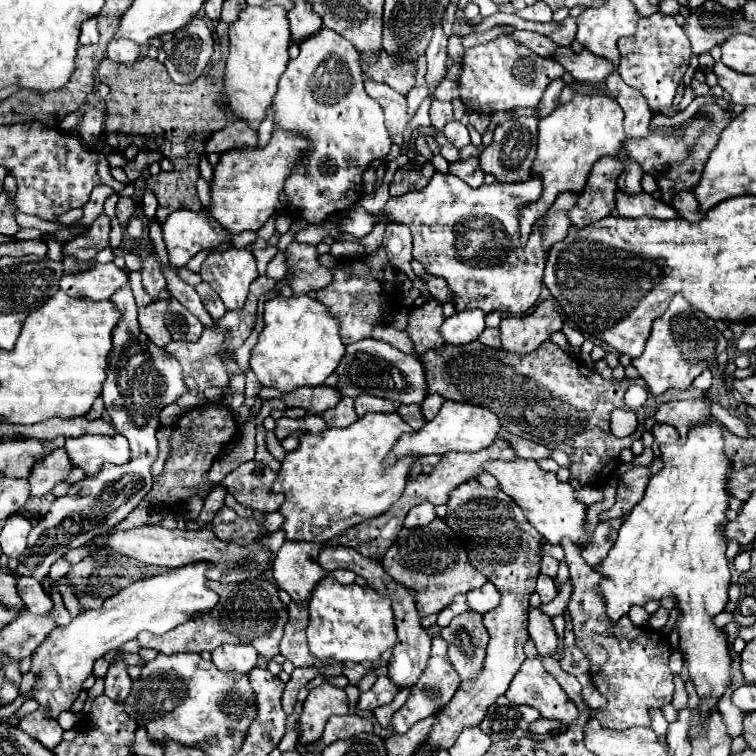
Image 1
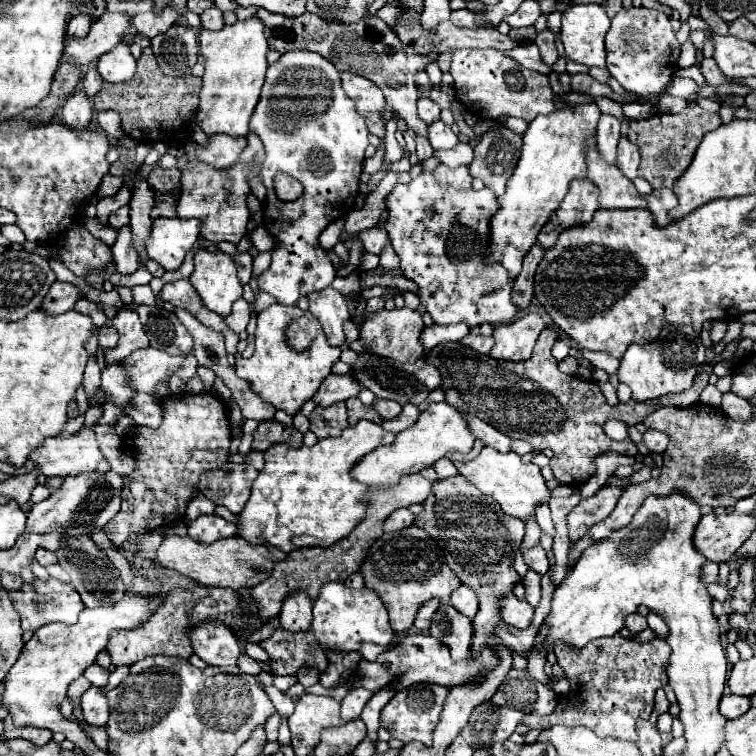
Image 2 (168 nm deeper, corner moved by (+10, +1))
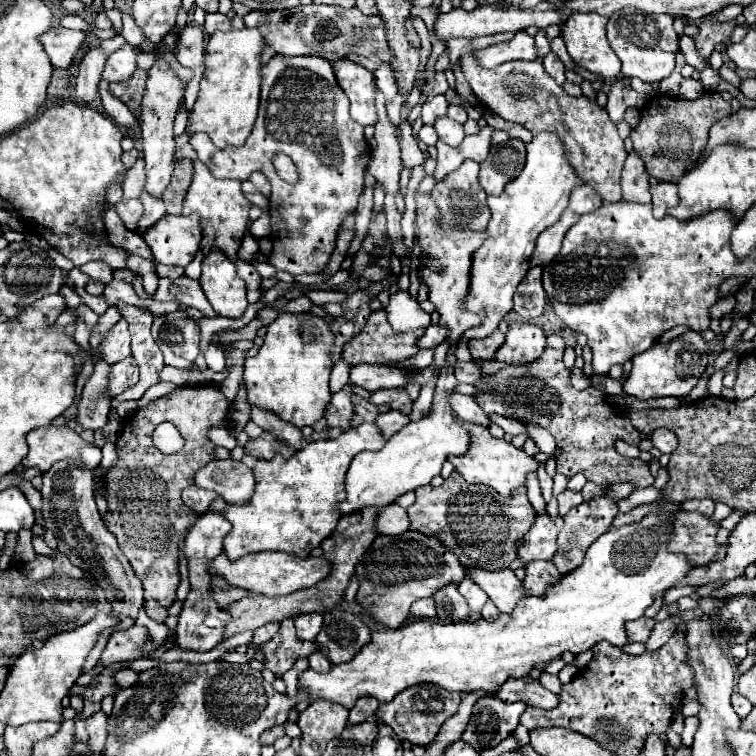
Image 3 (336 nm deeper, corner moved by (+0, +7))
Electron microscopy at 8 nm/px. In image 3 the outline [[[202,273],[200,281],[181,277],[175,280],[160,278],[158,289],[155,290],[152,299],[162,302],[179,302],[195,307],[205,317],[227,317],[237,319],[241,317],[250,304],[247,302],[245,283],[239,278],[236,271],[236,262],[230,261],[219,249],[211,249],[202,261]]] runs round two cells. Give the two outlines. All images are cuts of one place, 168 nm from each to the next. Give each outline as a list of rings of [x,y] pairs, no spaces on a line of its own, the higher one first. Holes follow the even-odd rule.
[[[211,249],[202,261],[201,289],[216,315],[237,319],[250,304],[245,283],[236,271],[236,262],[230,261],[219,249]]]
[[[181,277],[175,280],[160,278],[158,289],[155,290],[152,299],[162,302],[179,302],[195,307],[205,317],[215,317],[214,309],[211,308],[209,301],[201,289],[200,281],[190,279],[190,277]]]

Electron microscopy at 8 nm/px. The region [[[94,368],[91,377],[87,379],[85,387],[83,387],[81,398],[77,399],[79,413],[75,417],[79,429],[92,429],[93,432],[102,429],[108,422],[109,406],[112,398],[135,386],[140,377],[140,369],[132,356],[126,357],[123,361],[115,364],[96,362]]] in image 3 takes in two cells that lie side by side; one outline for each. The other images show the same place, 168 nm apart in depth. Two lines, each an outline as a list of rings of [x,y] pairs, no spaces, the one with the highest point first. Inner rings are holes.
[[[132,356],[126,357],[123,361],[110,364],[109,374],[107,374],[107,395],[115,398],[126,389],[137,384],[140,377],[140,369]]]
[[[96,362],[94,368],[91,377],[83,387],[81,398],[77,399],[79,413],[75,417],[79,429],[92,429],[93,432],[102,429],[108,422],[112,400],[107,395],[107,374],[109,374],[110,364]]]

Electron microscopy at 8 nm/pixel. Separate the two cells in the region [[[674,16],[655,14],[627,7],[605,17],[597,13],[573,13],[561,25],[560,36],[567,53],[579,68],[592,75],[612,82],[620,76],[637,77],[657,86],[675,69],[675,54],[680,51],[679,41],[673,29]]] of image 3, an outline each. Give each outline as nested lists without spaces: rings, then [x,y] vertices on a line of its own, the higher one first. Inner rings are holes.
[[[631,7],[614,11],[608,18],[606,36],[609,46],[621,61],[621,75],[637,77],[655,86],[669,77],[675,69],[675,54],[680,51],[680,38],[673,24],[674,16],[669,14],[655,14]]]
[[[573,13],[567,22],[561,25],[560,36],[563,39],[567,53],[579,68],[585,69],[592,75],[603,77],[607,82],[612,82],[621,76],[621,61],[616,57],[606,36],[608,17],[597,13]]]

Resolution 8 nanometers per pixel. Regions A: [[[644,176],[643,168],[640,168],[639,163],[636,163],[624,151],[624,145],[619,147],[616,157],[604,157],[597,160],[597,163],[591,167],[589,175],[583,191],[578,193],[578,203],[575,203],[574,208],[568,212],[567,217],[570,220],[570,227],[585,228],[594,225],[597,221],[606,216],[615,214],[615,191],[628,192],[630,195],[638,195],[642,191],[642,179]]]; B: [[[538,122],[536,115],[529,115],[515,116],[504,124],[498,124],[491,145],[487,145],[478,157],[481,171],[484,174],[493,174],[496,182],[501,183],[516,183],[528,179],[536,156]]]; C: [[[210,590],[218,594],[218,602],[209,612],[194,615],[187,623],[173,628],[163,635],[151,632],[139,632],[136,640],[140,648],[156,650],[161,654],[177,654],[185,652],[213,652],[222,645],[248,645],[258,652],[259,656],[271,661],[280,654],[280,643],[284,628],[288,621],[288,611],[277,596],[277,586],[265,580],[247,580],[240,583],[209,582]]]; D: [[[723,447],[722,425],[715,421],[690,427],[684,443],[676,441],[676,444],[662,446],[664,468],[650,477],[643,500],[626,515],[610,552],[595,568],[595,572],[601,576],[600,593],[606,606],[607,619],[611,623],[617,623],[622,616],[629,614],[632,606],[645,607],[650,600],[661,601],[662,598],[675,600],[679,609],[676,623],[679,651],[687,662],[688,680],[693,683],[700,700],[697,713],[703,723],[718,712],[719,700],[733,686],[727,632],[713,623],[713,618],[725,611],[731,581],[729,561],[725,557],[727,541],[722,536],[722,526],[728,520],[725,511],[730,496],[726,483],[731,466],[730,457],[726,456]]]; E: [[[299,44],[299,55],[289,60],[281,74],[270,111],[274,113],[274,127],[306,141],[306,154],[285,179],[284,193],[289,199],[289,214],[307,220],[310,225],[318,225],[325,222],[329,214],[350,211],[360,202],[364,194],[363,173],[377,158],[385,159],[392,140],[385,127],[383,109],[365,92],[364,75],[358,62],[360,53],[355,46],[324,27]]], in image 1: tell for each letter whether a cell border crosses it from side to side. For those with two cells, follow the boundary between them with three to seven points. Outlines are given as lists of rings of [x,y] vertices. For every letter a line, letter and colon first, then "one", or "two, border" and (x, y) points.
A: two, border (617, 156), (623, 166), (616, 179), (618, 188)
B: one
C: one
D: one
E: one

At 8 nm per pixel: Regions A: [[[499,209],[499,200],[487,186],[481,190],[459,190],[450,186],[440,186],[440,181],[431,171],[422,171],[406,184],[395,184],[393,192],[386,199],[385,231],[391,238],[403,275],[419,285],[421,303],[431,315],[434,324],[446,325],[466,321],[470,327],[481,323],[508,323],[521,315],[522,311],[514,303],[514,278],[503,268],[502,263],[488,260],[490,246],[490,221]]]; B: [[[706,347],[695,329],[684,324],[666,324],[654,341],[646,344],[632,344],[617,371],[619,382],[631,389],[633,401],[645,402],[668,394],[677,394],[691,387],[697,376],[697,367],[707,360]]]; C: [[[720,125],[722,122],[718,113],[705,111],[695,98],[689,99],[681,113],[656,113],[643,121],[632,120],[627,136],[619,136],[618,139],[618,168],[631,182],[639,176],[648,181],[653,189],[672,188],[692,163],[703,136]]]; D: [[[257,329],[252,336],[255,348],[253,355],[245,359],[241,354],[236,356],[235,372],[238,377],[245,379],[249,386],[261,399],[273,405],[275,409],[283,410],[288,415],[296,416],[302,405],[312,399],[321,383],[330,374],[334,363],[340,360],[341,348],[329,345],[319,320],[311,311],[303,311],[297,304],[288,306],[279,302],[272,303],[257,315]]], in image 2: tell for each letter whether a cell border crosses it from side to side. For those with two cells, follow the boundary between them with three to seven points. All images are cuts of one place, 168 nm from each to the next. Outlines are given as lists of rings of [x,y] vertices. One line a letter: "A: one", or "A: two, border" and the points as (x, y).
A: one
B: one
C: two, border (627, 135), (639, 147), (638, 175)
D: one

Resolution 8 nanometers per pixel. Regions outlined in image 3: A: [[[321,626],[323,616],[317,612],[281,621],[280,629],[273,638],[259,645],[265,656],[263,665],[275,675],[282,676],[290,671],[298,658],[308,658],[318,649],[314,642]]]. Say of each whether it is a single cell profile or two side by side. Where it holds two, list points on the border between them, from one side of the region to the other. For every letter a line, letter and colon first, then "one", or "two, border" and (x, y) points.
A: two, border (294, 618), (293, 623), (296, 636), (301, 640), (313, 642)

